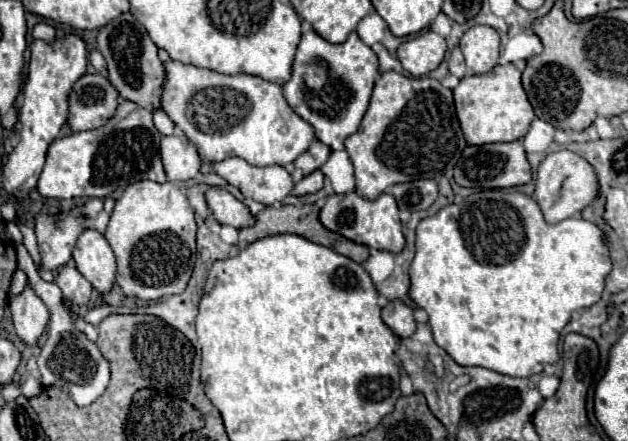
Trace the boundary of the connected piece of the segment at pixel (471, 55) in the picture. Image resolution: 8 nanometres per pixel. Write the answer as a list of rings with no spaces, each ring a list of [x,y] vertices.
[[[474,25],[460,39],[460,49],[466,59],[466,67],[474,71],[474,75],[488,73],[498,63],[498,47],[500,39],[492,27]]]

